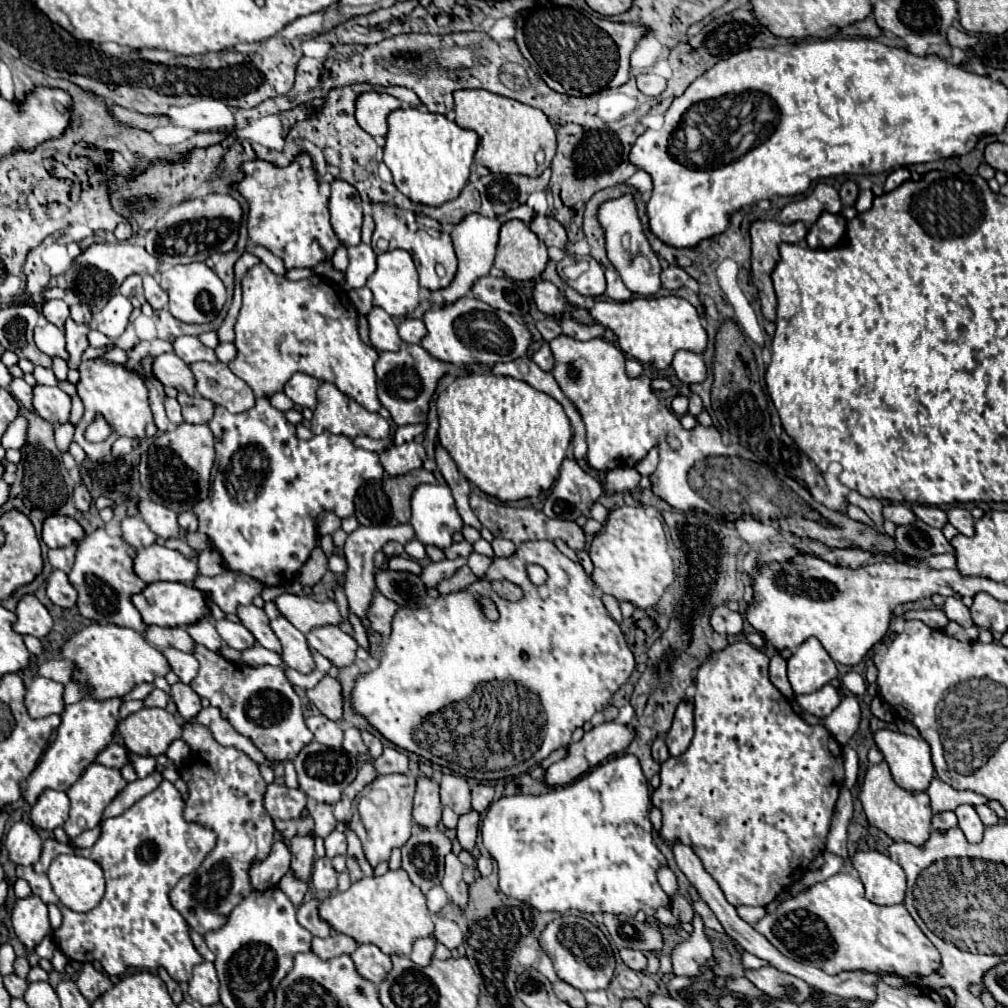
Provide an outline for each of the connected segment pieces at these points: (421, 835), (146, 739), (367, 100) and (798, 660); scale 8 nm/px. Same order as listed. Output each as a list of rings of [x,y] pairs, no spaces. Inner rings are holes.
[[[415,828],[411,838],[407,840],[407,844],[401,848],[401,852],[403,852],[403,870],[409,874],[409,880],[423,894],[427,894],[433,886],[441,884],[441,878],[443,878],[443,858],[445,858],[445,854],[451,852],[451,842],[449,842],[447,836],[443,836],[443,832],[439,832],[437,828],[433,828],[433,830]]]
[[[141,708],[117,724],[125,746],[139,756],[165,754],[175,738],[181,738],[181,724],[161,708]]]
[[[363,92],[355,100],[357,124],[371,136],[387,134],[387,114],[401,108],[401,102],[383,92]]]
[[[809,638],[787,660],[787,676],[795,694],[811,694],[837,678],[837,668],[821,642]]]

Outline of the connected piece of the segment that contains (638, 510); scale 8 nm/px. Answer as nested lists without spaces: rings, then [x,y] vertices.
[[[621,506],[609,512],[605,528],[593,538],[589,556],[595,564],[593,582],[601,592],[613,594],[619,602],[629,600],[637,608],[651,608],[663,590],[673,582],[673,562],[667,552],[663,526],[657,518],[647,516],[641,506]]]

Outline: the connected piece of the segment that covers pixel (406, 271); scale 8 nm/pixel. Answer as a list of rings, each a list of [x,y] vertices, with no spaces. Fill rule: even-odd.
[[[387,250],[377,256],[377,270],[367,278],[367,288],[373,292],[373,304],[387,314],[399,318],[411,314],[419,304],[419,276],[413,258],[407,250]]]

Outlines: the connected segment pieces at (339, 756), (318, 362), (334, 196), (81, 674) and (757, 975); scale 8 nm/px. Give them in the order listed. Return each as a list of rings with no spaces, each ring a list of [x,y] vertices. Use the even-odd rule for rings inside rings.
[[[309,742],[295,758],[295,770],[299,774],[299,788],[315,802],[323,802],[323,804],[335,804],[341,798],[341,792],[345,790],[347,784],[351,784],[355,780],[357,774],[357,762],[353,764],[351,756],[345,750],[335,750],[335,748],[327,748],[319,742]]]
[[[259,264],[247,270],[241,288],[241,310],[235,322],[237,356],[229,362],[229,368],[257,398],[271,398],[283,390],[295,372],[305,372],[319,382],[335,384],[369,412],[381,408],[373,372],[379,354],[361,340],[357,310],[337,282],[325,276],[289,282],[283,276],[275,276],[265,264]]]
[[[335,178],[331,182],[331,196],[329,196],[329,212],[331,212],[331,226],[337,238],[345,246],[355,246],[361,242],[361,198],[349,182]]]
[[[91,622],[71,634],[71,638],[61,646],[61,658],[73,662],[71,678],[79,686],[87,686],[91,696],[101,702],[109,698],[123,698],[135,686],[153,682],[155,676],[165,676],[169,672],[165,656],[155,646],[151,646],[139,632],[117,624]]]
[[[757,968],[745,970],[745,978],[749,978],[759,990],[763,990],[771,998],[789,998],[795,1004],[801,1004],[811,998],[811,986],[799,978],[793,978],[777,968]]]

